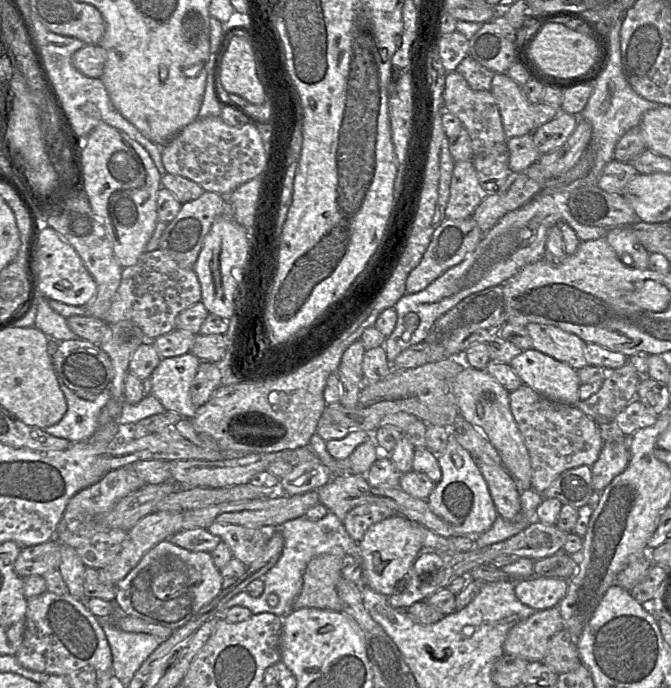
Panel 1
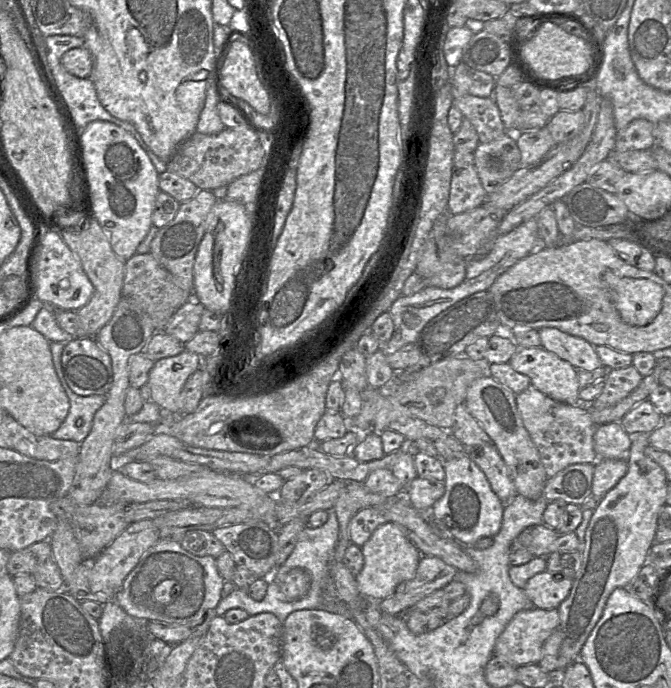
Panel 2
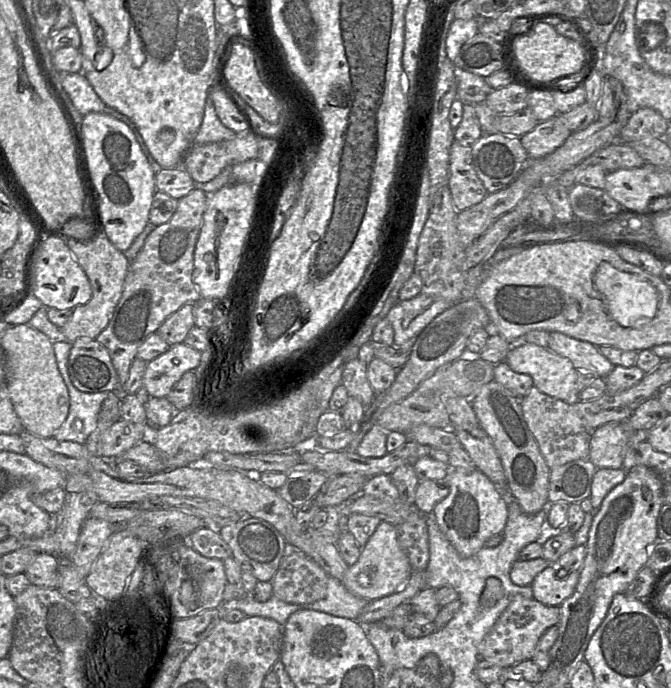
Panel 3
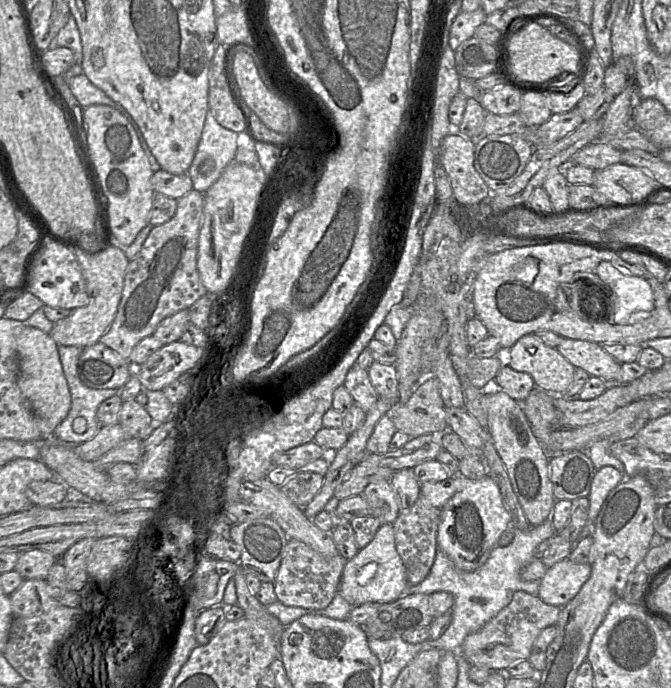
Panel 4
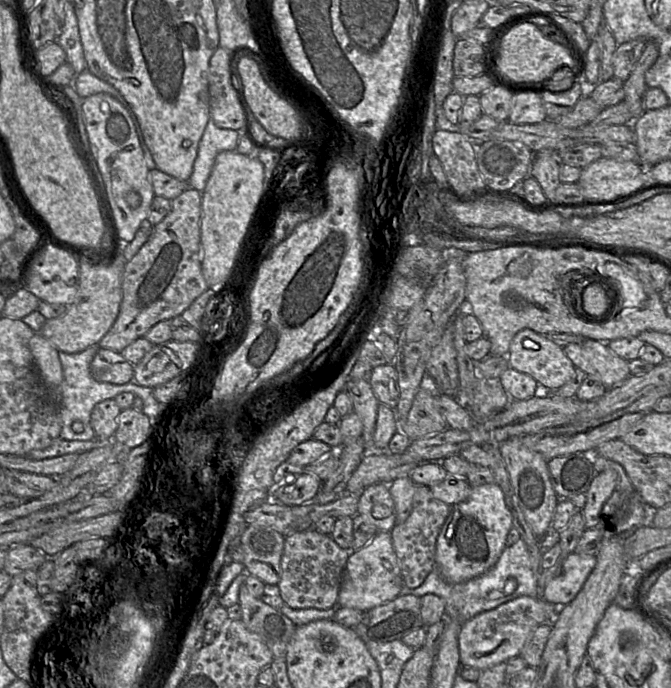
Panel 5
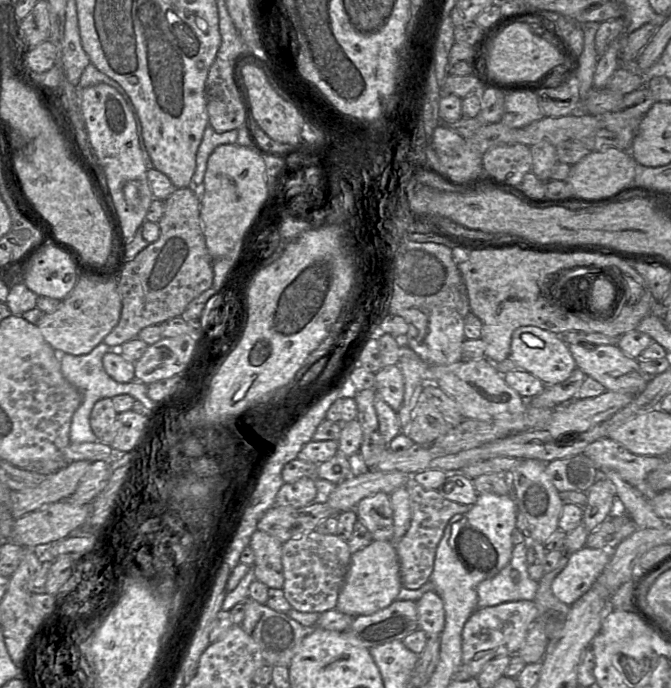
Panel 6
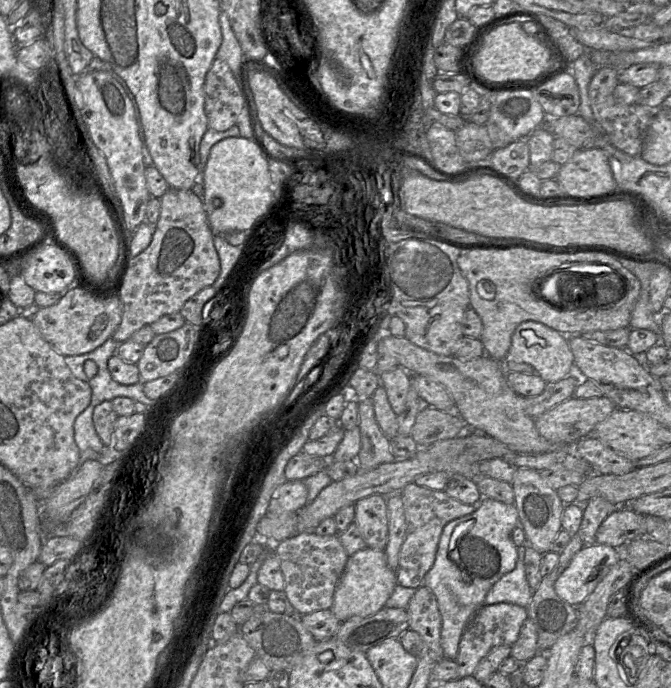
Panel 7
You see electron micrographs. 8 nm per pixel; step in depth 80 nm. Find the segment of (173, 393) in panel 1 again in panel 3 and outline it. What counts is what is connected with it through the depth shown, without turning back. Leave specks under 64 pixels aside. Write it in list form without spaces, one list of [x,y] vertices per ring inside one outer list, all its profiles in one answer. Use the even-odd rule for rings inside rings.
[[[184,344],[170,345],[170,348],[147,363],[143,386],[151,397],[165,398],[183,374],[195,370],[201,360],[201,352]]]

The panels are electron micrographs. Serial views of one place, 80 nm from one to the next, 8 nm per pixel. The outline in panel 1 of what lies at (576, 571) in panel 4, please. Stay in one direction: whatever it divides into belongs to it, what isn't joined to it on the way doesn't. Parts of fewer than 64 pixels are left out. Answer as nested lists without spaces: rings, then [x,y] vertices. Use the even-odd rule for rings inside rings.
[[[529,577],[515,583],[515,594],[525,605],[537,611],[558,606],[566,596],[569,580],[557,577]]]

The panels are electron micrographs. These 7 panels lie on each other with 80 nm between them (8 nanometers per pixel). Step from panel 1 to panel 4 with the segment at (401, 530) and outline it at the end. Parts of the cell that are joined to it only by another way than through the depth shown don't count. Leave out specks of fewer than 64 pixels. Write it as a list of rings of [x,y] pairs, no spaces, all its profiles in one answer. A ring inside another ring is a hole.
[[[382,524],[373,540],[347,561],[338,592],[354,607],[367,602],[393,602],[401,597],[407,587],[407,574],[396,550],[393,524]]]

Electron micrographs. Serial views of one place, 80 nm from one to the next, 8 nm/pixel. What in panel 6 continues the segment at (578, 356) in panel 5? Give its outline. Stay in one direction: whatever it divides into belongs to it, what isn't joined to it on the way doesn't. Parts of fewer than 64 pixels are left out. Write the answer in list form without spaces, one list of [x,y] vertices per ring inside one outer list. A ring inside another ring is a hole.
[[[568,345],[576,367],[601,383],[606,390],[638,394],[649,382],[639,360],[626,355],[617,345]]]

